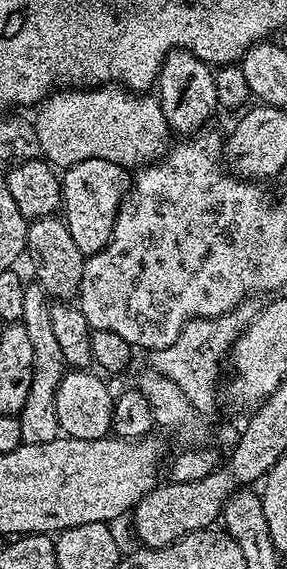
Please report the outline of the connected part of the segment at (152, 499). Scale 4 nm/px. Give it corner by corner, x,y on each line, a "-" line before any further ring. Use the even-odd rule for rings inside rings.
220,468
215,473
205,476
205,480
192,482
164,481
155,487
135,505
135,534
144,547
156,550
176,542
181,536
198,530
214,527
220,521
228,498
240,485
239,478
231,470

